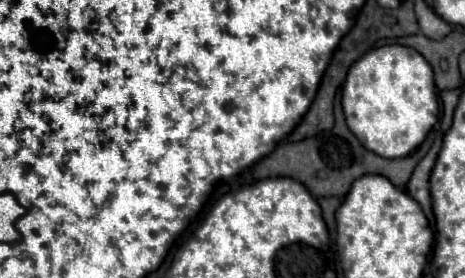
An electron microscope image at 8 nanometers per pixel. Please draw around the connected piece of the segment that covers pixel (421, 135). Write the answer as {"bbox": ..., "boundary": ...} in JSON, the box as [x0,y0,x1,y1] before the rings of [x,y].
{"bbox":[342,44,438,158],"boundary":[[[390,44],[356,60],[342,88],[342,108],[348,128],[368,150],[382,158],[404,158],[416,150],[438,120],[434,72],[420,52]]]}

